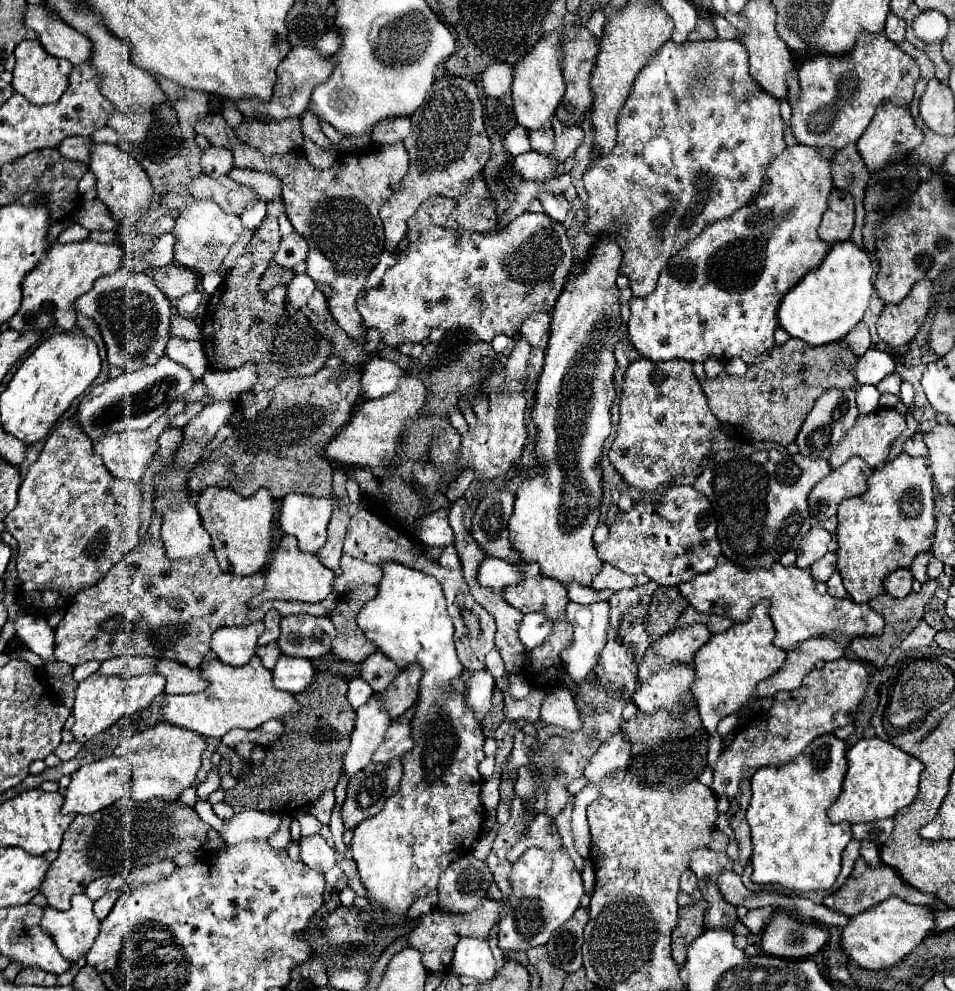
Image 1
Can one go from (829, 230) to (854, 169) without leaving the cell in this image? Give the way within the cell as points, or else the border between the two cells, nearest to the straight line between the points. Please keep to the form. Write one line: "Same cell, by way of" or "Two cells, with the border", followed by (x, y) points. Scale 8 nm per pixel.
Two cells, with the border (835, 188), (851, 194), (854, 198), (854, 205), (856, 205), (856, 222), (850, 241)

